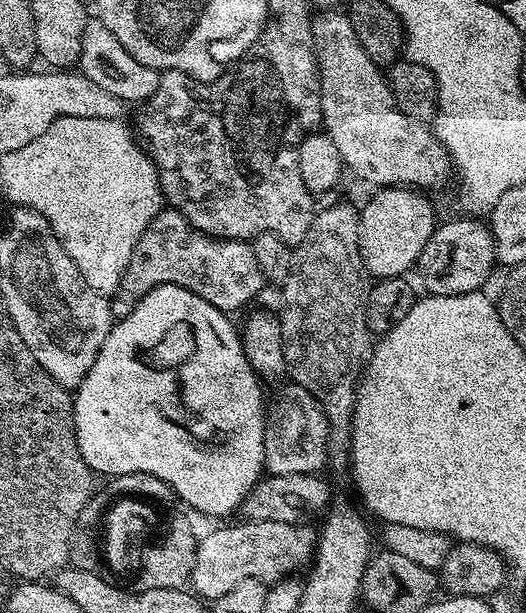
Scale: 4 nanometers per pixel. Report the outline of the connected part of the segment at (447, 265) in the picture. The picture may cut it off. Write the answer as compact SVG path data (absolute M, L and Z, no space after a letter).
M461 215L455 221L446 221L437 226L433 235L424 243L424 251L416 266L422 276L422 285L427 294L436 297L477 293L482 284L496 269L494 259L494 236L489 224L474 215Z

